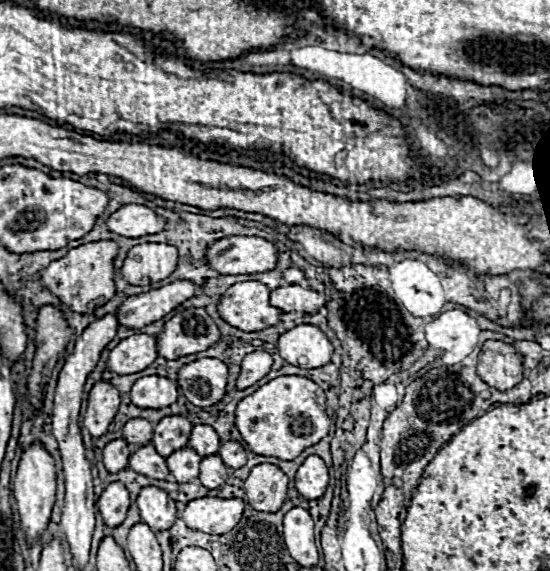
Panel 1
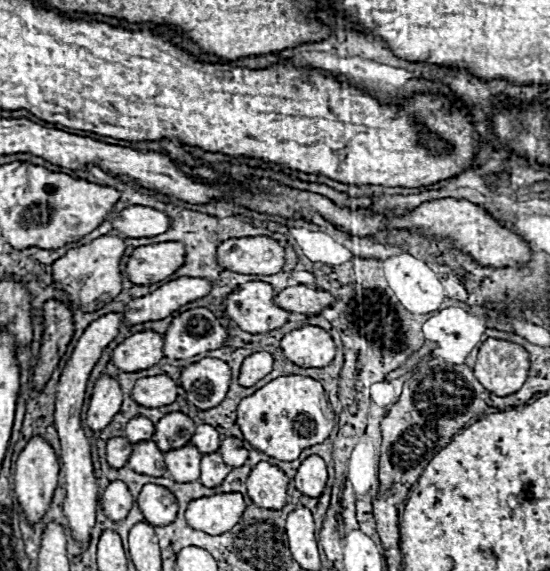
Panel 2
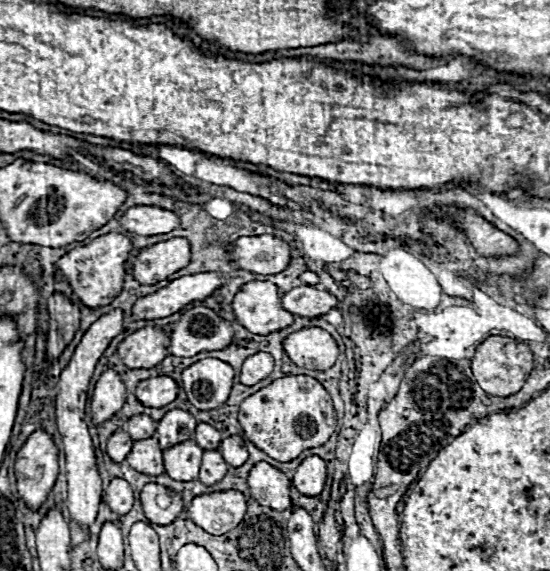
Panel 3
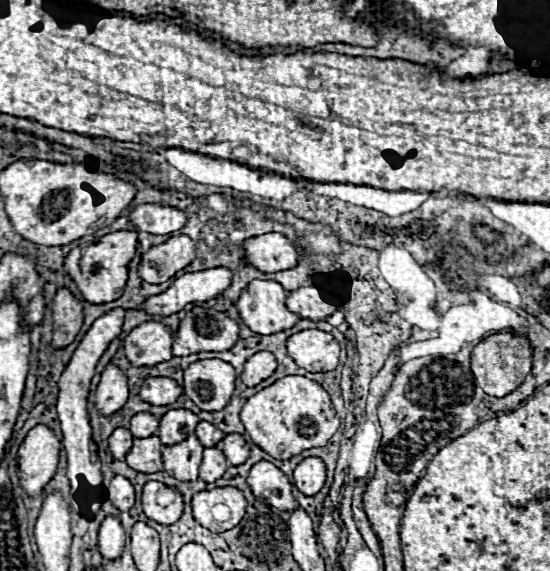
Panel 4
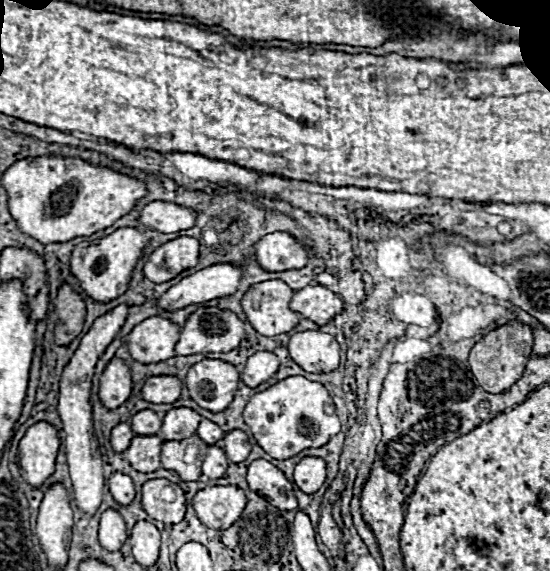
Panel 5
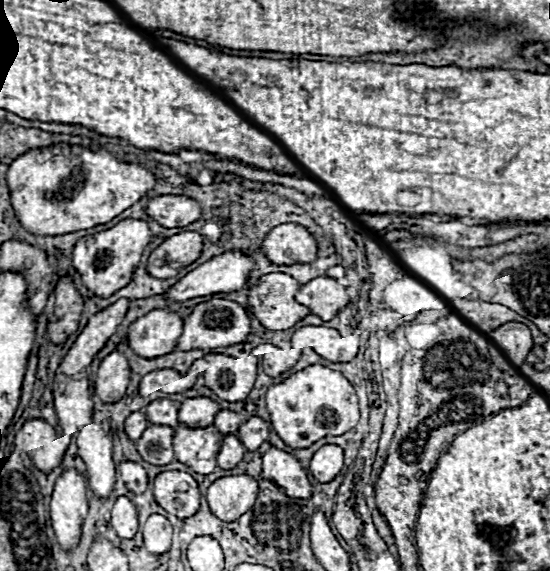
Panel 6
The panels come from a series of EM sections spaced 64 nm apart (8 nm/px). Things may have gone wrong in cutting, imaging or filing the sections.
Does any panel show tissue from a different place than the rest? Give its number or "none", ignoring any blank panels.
none

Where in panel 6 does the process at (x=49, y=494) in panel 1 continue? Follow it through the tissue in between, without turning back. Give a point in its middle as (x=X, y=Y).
(x=35, y=439)

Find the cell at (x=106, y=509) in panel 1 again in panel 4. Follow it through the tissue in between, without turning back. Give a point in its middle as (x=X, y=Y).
(x=122, y=494)

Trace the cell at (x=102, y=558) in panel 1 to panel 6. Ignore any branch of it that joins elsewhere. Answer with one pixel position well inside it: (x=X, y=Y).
(x=125, y=515)

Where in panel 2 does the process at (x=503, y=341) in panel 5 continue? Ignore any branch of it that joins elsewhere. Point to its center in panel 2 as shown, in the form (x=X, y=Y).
(x=501, y=366)

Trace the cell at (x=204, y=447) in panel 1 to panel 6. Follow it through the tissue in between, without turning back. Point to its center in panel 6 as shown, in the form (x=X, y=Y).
(x=227, y=422)

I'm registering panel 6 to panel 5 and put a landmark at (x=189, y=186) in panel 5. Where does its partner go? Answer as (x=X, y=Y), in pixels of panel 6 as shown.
(x=190, y=180)

